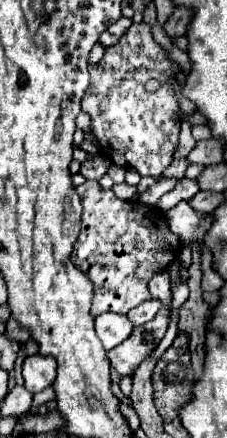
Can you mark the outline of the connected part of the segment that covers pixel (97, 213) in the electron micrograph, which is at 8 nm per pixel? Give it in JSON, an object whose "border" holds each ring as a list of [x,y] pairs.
{"border":[[[85,180],[85,184],[75,190],[83,204],[83,216],[71,262],[93,282],[91,316],[105,312],[127,314],[151,298],[147,282],[157,270],[167,268],[173,258],[177,258],[179,238],[167,230],[165,216],[155,206],[121,200],[113,190],[103,190],[97,180]]]}

